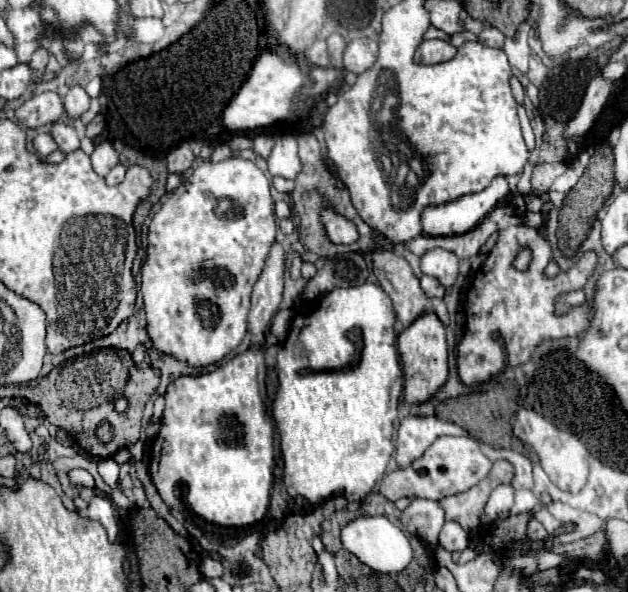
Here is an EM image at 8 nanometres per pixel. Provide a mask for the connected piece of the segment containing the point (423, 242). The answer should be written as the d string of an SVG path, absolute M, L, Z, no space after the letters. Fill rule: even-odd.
M508 206L496 208L490 216L484 218L484 222L480 226L476 226L474 230L470 230L466 234L440 236L440 238L420 234L414 240L406 242L404 248L418 254L418 256L424 256L428 250L434 250L434 248L446 248L446 250L454 252L458 258L466 258L466 256L476 254L492 232L500 232L500 238L498 238L496 246L490 250L482 268L474 276L474 282L472 282L474 292L468 294L468 302L466 302L468 304L466 306L466 310L468 310L466 312L466 318L468 318L466 326L470 326L470 328L496 328L496 332L502 334L504 344L506 344L508 366L518 366L530 358L530 354L534 352L534 348L540 340L560 338L560 336L578 336L588 328L588 322L592 318L592 310L578 306L566 316L556 316L554 298L562 292L580 290L584 286L584 282L588 280L588 276L596 268L596 254L586 252L582 256L582 260L574 268L570 268L566 274L558 274L556 278L548 280L544 276L544 268L548 266L550 256L552 256L550 244L538 234L538 230L522 226L522 218L514 216ZM522 246L528 246L532 250L532 256L534 256L530 262L530 268L526 272L518 272L512 266L512 260Z

